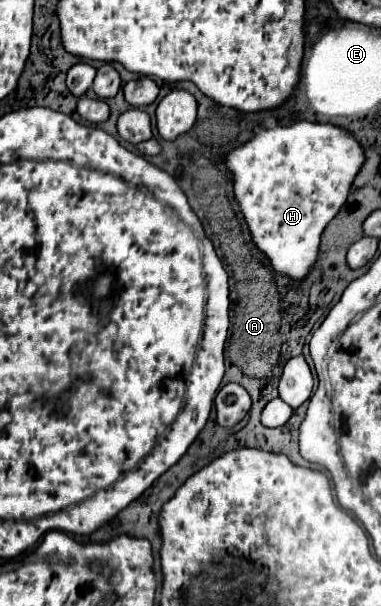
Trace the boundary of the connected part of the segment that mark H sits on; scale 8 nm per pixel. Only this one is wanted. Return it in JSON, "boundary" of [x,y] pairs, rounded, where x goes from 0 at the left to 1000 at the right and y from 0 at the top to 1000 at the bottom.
{"boundary":[[[811,200],[675,216],[659,233],[648,233],[638,243],[622,243],[591,259],[596,276],[612,282],[617,328],[627,332],[664,398],[680,414],[706,424],[727,450],[764,460],[801,460],[801,454],[811,450],[811,437],[822,437],[832,427],[843,384],[906,335],[921,299],[937,289],[953,262],[953,246],[932,229],[921,229],[921,223],[911,223],[911,216],[864,203],[843,206]]]}

